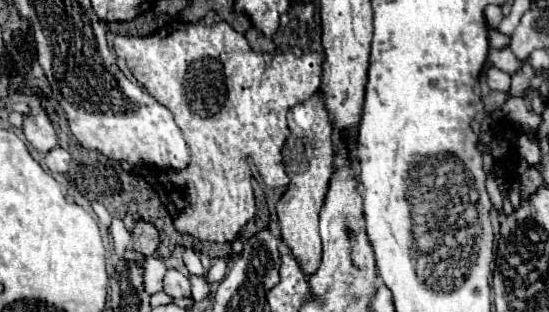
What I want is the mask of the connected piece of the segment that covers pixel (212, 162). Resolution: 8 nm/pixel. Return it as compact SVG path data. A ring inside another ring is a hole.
M167 23L153 35L147 37L115 37L115 53L125 57L133 77L167 109L171 109L177 125L183 129L191 145L191 165L179 173L163 171L161 175L171 183L173 201L179 209L174 219L177 231L189 233L197 239L225 243L233 241L239 229L255 215L255 197L251 185L250 157L259 171L260 178L269 187L285 187L289 177L283 169L281 149L289 137L287 111L303 103L321 85L323 73L323 57L319 53L307 53L303 57L295 57L293 53L279 53L273 57L271 65L265 69L265 61L261 53L255 53L247 39L237 33L229 23L217 23L207 27L203 23ZM233 45L239 49L239 63L233 57ZM237 65L239 65L239 87L243 91L237 93Z

